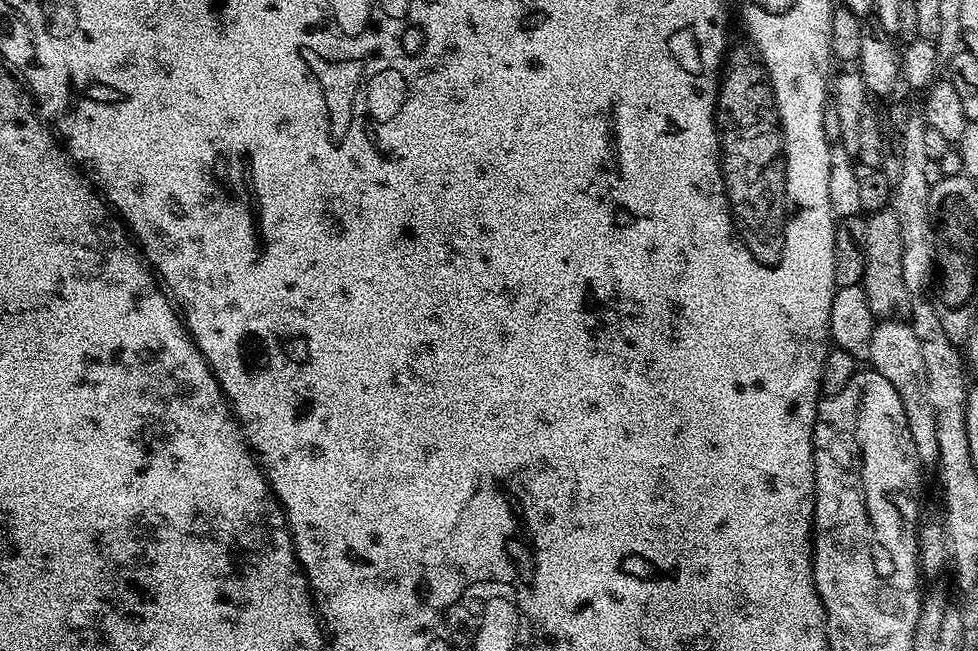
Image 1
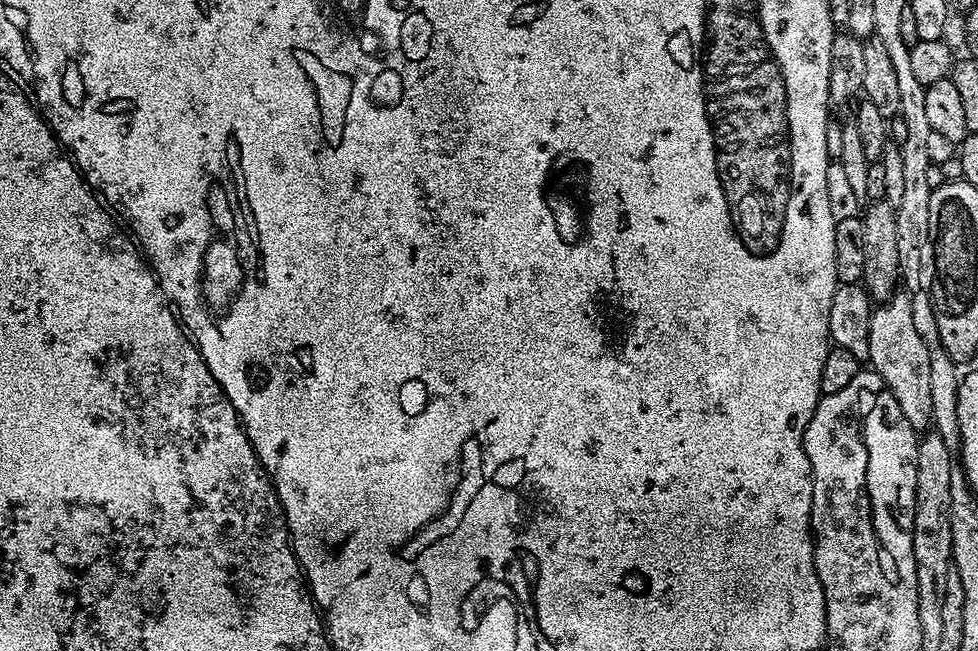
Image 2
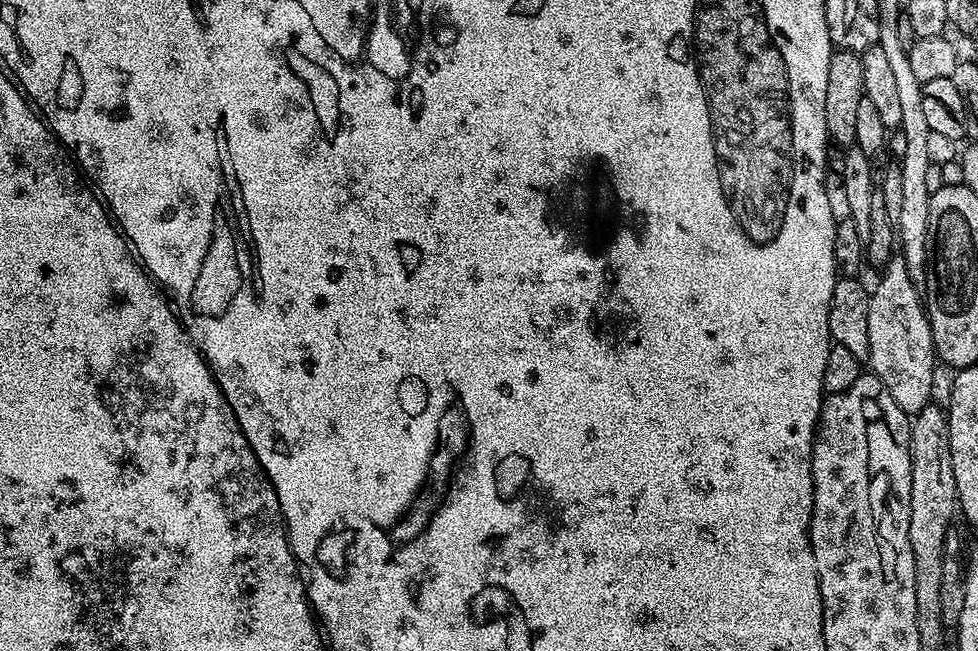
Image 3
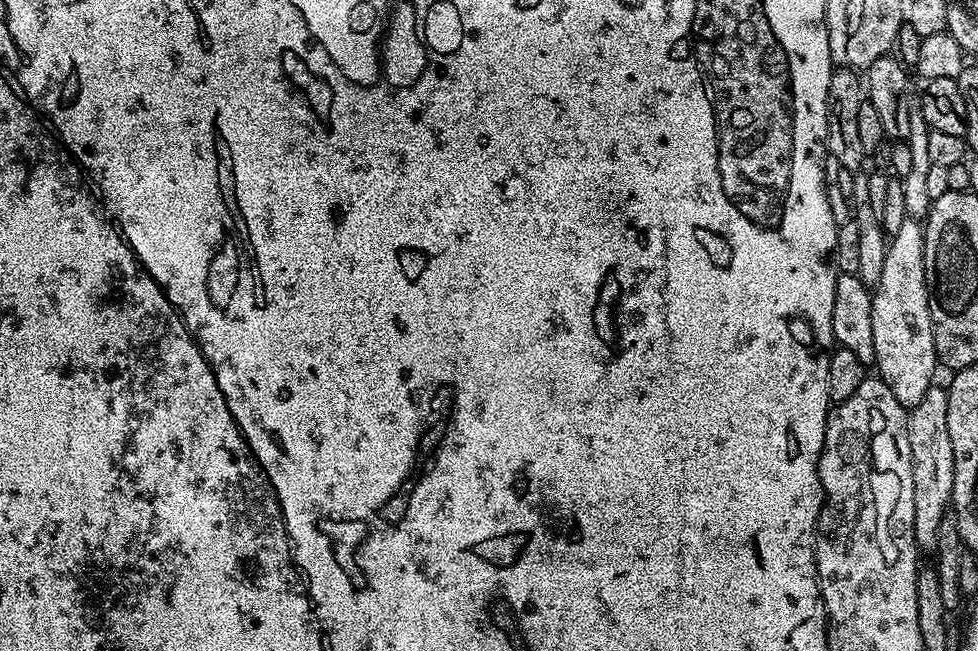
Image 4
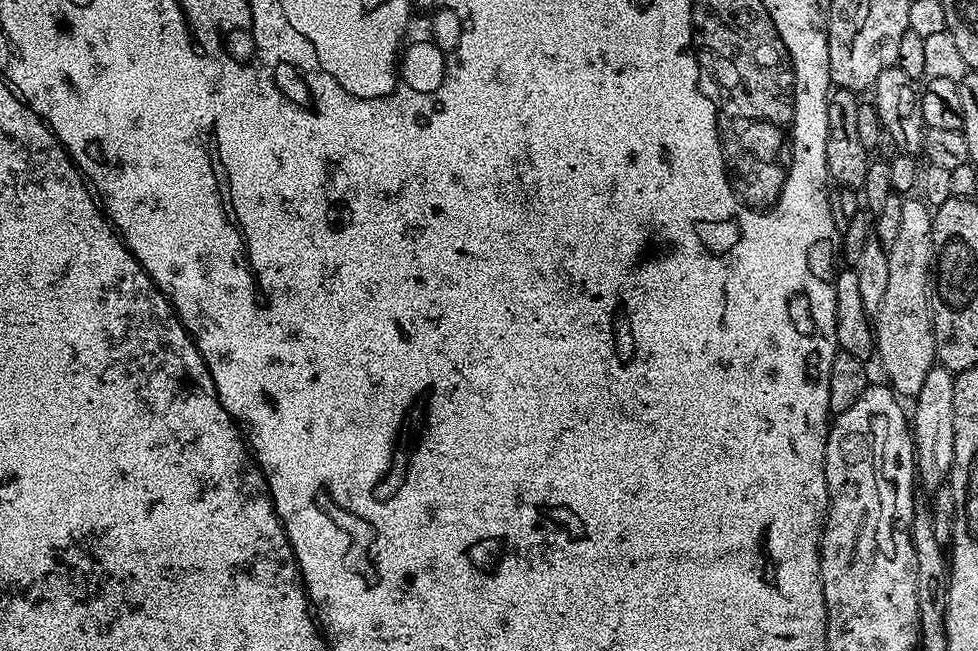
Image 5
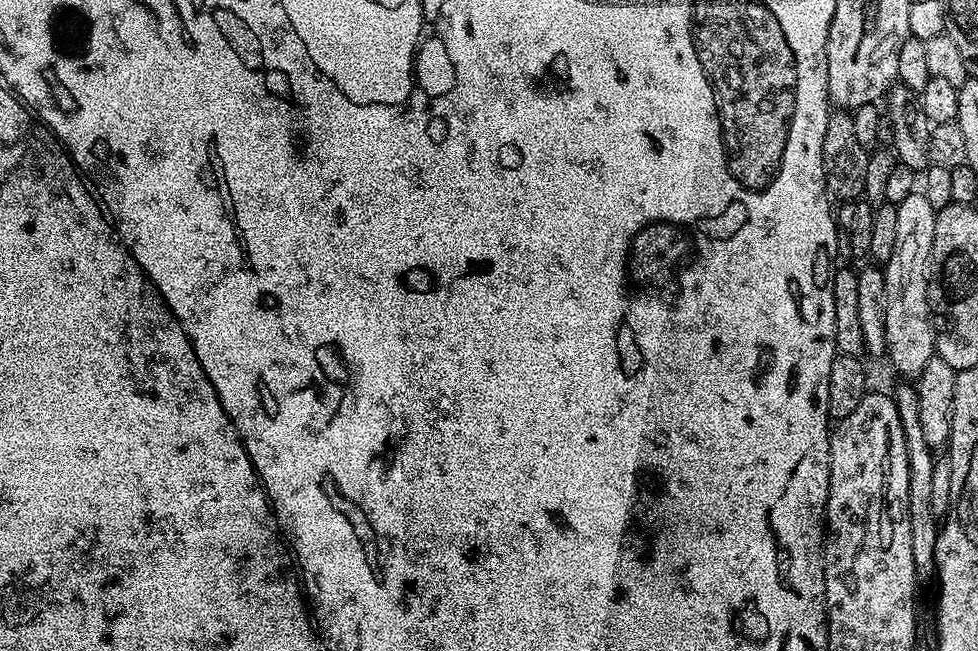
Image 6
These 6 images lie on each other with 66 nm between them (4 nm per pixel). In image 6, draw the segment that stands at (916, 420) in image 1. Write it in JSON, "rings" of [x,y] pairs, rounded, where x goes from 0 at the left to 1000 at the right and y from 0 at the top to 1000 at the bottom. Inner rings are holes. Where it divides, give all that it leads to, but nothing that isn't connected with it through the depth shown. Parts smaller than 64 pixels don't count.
{"rings":[[[938,292],[930,298],[930,304],[922,304],[922,310],[916,315],[918,361],[914,372],[914,390],[910,390],[908,404],[903,407],[906,427],[906,553],[909,553],[924,581],[941,579],[943,568],[947,568],[947,556],[951,556],[957,539],[957,507],[953,501],[953,482],[949,476],[949,419],[958,324],[955,316],[951,316],[944,293]]]}

